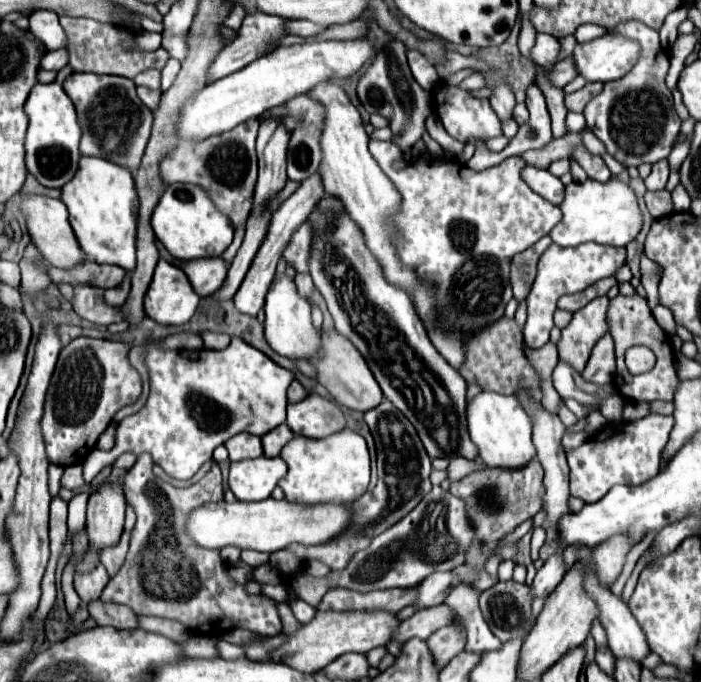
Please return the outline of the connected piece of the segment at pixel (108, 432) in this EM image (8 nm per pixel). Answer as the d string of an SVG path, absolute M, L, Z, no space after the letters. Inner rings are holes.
M115 421L105 429L105 433L99 437L99 441L97 441L97 449L105 449L105 451L109 451L112 449L115 444L115 433L116 433L117 425L115 425Z

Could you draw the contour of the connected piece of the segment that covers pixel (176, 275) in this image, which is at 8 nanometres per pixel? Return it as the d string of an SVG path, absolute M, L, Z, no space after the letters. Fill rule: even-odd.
M159 259L143 305L153 321L161 325L183 325L195 313L199 297L179 267Z

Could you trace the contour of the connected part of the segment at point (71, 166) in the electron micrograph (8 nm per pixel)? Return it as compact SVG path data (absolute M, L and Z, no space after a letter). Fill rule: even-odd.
M37 83L25 101L25 113L29 117L29 127L25 137L27 171L35 175L43 187L61 189L67 181L73 179L81 157L79 153L81 127L77 123L75 107L59 83L47 83L47 85Z

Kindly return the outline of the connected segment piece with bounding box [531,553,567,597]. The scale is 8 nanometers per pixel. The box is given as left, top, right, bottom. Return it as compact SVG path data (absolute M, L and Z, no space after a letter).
M561 553L551 555L551 557L545 561L545 565L537 571L537 575L535 575L535 581L533 581L533 585L531 585L533 597L551 595L553 589L561 583L565 571L567 571L567 567L565 567L563 555L561 555Z

